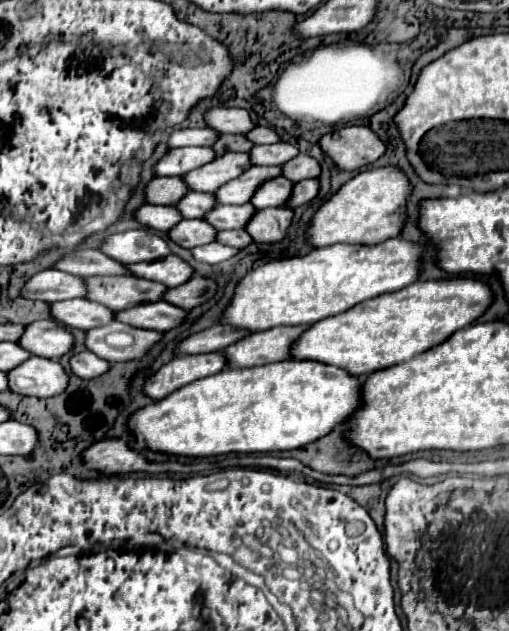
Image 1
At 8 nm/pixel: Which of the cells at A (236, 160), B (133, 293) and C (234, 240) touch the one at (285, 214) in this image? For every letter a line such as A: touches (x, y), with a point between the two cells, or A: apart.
A: apart
B: apart
C: touches (249, 234)

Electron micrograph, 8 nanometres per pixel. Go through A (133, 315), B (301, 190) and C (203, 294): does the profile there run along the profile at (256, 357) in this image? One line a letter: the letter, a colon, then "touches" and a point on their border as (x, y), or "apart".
A: apart
B: apart
C: apart

